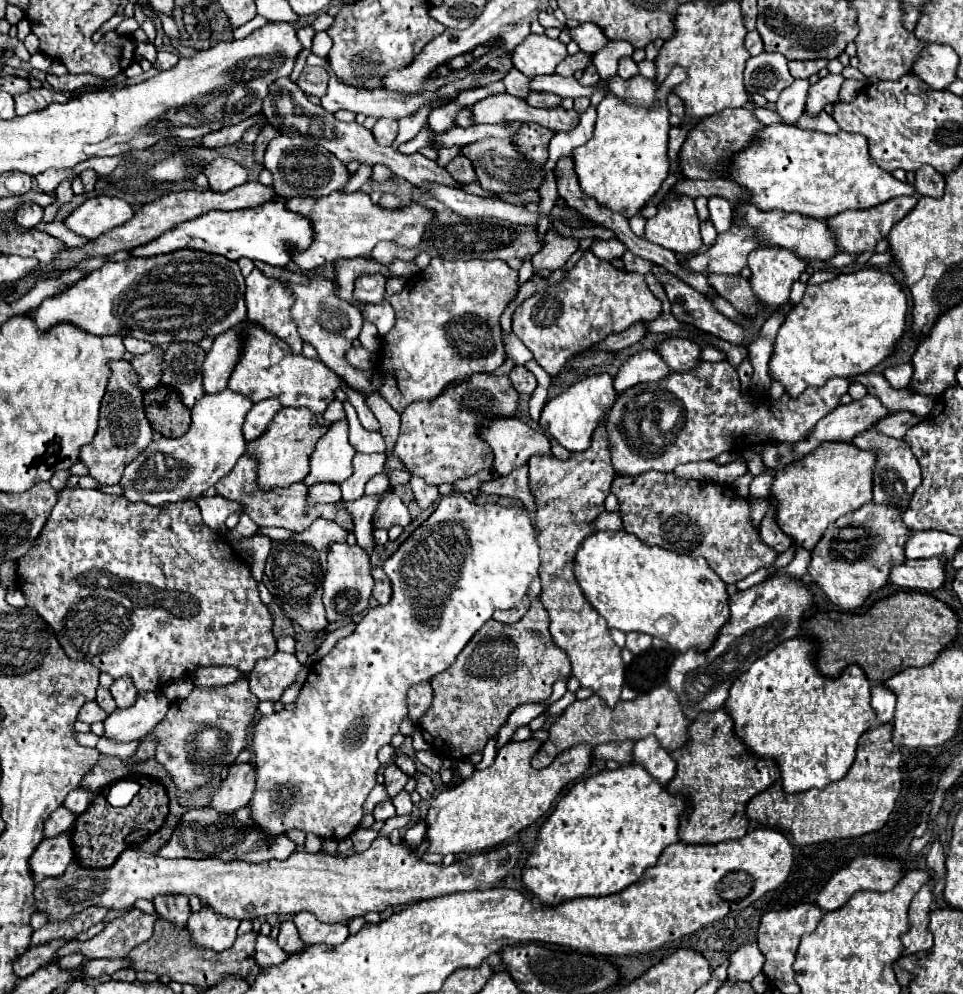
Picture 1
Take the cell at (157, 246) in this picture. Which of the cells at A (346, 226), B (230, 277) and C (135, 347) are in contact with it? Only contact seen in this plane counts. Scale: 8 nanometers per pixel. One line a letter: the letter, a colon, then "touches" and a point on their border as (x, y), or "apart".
A: touches (312, 225)
B: touches (187, 248)
C: apart

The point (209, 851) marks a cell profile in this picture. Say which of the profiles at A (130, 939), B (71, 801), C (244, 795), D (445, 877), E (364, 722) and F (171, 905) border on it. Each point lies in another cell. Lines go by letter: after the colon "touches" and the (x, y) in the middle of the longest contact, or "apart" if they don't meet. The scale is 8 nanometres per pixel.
A: apart
B: apart
C: touches (227, 813)
D: touches (227, 861)
E: touches (260, 830)
F: apart

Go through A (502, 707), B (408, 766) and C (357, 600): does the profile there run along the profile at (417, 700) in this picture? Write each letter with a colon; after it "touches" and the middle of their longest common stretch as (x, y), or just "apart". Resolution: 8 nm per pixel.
A: touches (431, 703)
B: apart
C: apart

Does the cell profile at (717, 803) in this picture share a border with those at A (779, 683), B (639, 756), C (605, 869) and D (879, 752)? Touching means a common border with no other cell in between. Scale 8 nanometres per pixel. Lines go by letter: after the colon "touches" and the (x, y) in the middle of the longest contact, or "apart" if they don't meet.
A: touches (746, 748)
B: touches (675, 766)
C: touches (683, 808)
D: touches (754, 796)

